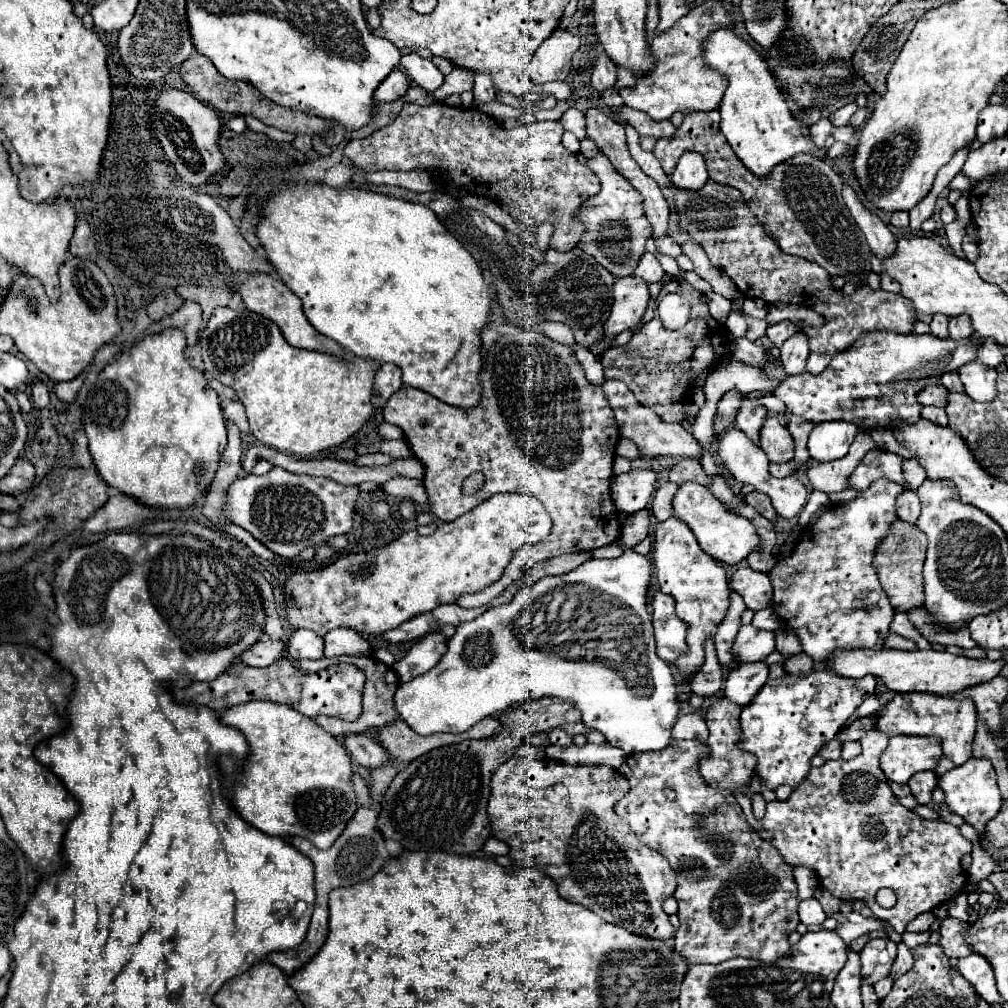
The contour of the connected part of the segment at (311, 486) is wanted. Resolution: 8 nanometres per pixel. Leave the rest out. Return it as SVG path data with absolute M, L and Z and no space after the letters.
M273 467L267 475L239 477L227 491L227 517L247 529L259 543L283 559L293 559L299 551L323 543L327 537L345 535L355 523L357 485L341 485L327 477L295 475Z

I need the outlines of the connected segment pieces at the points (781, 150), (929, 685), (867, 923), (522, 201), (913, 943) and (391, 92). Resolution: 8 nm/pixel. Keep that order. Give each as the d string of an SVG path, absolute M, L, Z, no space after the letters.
M719 29L705 41L705 61L711 69L729 77L729 87L719 109L721 133L727 137L735 155L753 175L765 179L771 175L773 167L799 153L807 153L819 159L827 157L825 151L813 147L807 129L791 113L787 95L777 87L771 71L767 69L767 63L749 43L745 43L733 31Z
M879 649L879 651L835 651L831 659L827 659L827 669L831 669L839 677L865 677L875 675L887 689L895 693L933 693L933 695L951 695L963 691L967 687L975 687L979 683L991 681L999 675L1005 661L991 659L967 659L963 655L951 655L947 651L897 651L897 649Z
M849 913L849 919L841 923L841 933L839 935L845 939L845 943L851 943L855 937L865 935L865 933L875 931L875 929L885 929L885 927L877 919L867 919L859 913Z
M407 103L391 125L371 133L365 139L349 141L343 149L343 155L365 171L437 171L447 183L457 185L467 193L497 201L513 217L521 219L527 225L537 225L539 221L551 223L553 235L549 247L555 251L573 251L575 247L579 247L579 241L587 231L585 225L577 219L579 207L587 201L587 197L599 193L599 177L587 165L581 165L577 157L561 145L561 135L563 125L559 121L537 121L533 125L517 125L513 129L505 129L493 117L485 115L479 109L449 107L443 103L435 103L429 107Z
M905 933L905 935L903 935L903 943L905 943L909 949L927 943L927 939L929 939L929 933Z
M393 69L389 73L389 77L377 87L377 91L375 91L375 103L391 103L391 101L397 101L399 97L405 95L407 87L409 87L407 75L401 69Z

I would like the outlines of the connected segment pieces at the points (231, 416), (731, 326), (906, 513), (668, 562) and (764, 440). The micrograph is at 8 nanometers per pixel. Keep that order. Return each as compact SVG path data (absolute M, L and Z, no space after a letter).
M225 399L225 401L221 403L221 407L223 407L225 417L227 417L229 421L233 421L233 423L241 429L241 433L249 433L249 423L247 423L247 417L245 417L245 407L243 407L243 403L239 403L237 399Z
M735 309L731 311L731 315L729 315L729 319L727 319L725 327L729 329L729 333L731 333L735 339L741 339L741 337L745 337L745 333L747 333L747 329L749 329L747 321L743 319L743 315L741 315L741 313L737 313Z
M903 491L897 497L897 515L905 523L915 525L919 519L919 511L921 511L921 507L919 507L919 497L915 495L915 491Z
M667 519L663 523L657 523L655 527L655 549L653 549L653 567L655 567L655 577L659 581L659 587L663 593L671 595L677 605L677 617L687 623L687 645L689 651L673 663L679 673L689 679L699 667L703 665L705 651L703 643L707 637L715 635L717 627L721 625L727 609L729 609L729 583L727 583L727 573L725 569L715 563L701 547L695 543L693 531L681 521L681 519Z
M767 417L761 429L761 449L773 463L787 463L793 459L795 443L789 429L775 417Z

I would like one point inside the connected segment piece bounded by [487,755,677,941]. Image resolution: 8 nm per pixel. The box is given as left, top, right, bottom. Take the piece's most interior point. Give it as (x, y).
(559, 819)

